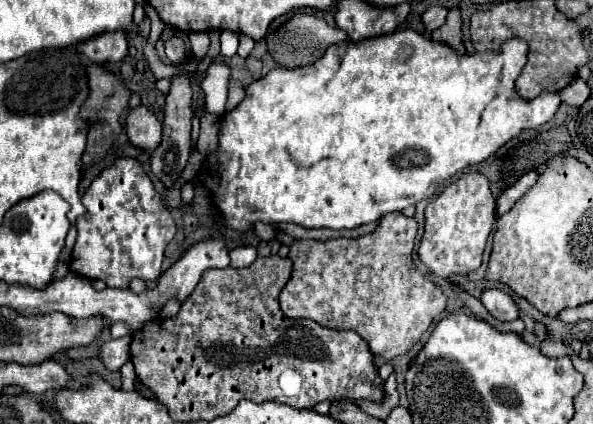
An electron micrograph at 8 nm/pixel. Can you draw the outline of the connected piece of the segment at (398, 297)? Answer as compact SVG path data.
M389 212L379 218L379 226L359 238L335 238L335 240L293 240L289 246L289 258L293 260L293 276L283 288L279 302L281 310L289 318L309 318L317 324L333 330L355 330L369 344L371 354L391 360L411 350L433 320L445 310L447 296L413 264L413 246L417 236L417 220L407 218L401 212Z

